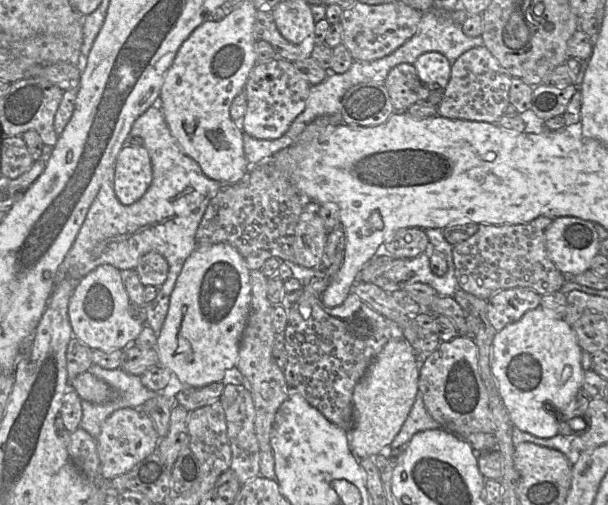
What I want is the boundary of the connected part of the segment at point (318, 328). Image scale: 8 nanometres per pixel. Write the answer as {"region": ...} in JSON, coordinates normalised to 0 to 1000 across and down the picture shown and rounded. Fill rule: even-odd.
{"region":[[[502,564],[493,590],[474,614],[467,655],[474,715],[465,735],[475,784],[495,782],[544,838],[574,855],[581,846],[579,782],[584,762],[600,743],[630,687],[641,673],[660,669],[664,669],[663,655],[653,640],[617,616],[586,582],[572,582],[566,598],[554,608],[536,608],[526,586],[516,584],[510,566]]]}

